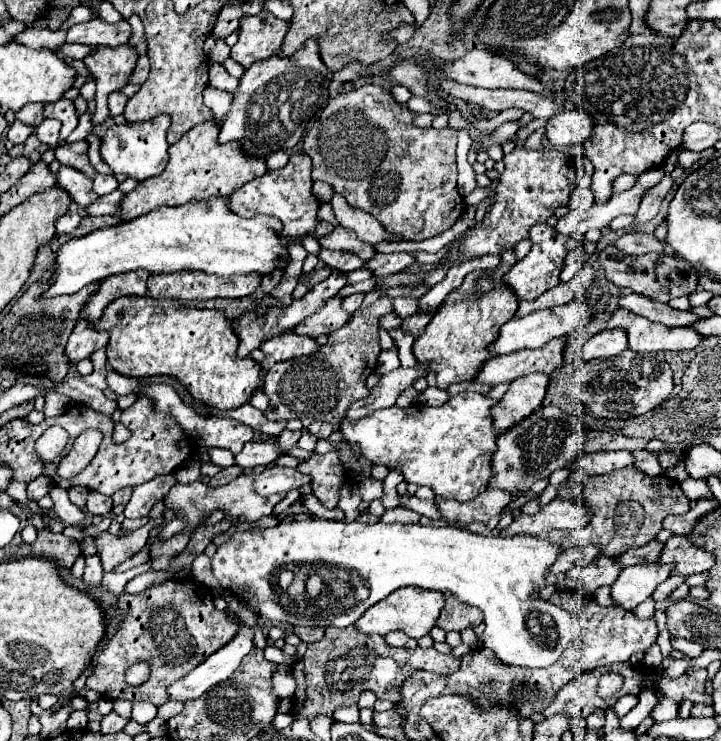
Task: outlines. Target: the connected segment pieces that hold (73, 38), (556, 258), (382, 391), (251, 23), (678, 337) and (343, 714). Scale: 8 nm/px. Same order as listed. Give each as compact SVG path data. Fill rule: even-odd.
M89 20L75 24L67 30L67 42L87 44L87 46L121 46L131 38L131 26L127 20L117 24L107 24L105 20Z
M535 224L529 232L529 240L531 240L531 250L529 254L515 262L513 268L503 276L503 284L509 286L519 300L537 300L543 292L555 288L559 284L559 272L563 270L563 260L565 256L579 244L577 240L573 240L571 236L563 236L559 234L553 226L549 224Z
M417 364L415 368L397 368L397 370L391 370L389 374L383 374L379 378L379 384L369 392L369 396L365 400L353 402L347 408L345 418L355 422L355 420L361 420L363 416L367 416L367 414L371 414L375 410L393 406L397 396L405 388L409 388L417 378L425 376L425 370L427 370L425 364Z
M269 12L247 16L241 20L239 40L231 48L231 58L243 68L249 68L253 62L275 56L281 50L287 30L289 24Z
M625 308L613 312L607 328L625 328L629 336L629 348L635 352L667 352L695 348L705 336L699 336L691 328L669 328L665 324L651 322L643 316L635 316Z
M357 706L339 708L339 710L335 710L333 718L335 718L337 722L359 722L359 708L357 708Z

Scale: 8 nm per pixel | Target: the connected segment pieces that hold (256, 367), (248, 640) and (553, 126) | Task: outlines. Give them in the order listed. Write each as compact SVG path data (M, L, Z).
M125 296L109 304L95 324L99 330L109 330L111 338L107 344L107 360L115 372L129 378L149 378L149 376L173 376L185 386L191 396L217 410L233 410L249 402L253 392L263 384L263 368L253 358L237 356L237 336L233 324L219 310L197 310L184 308L182 303L173 299L157 300L149 296Z
M241 626L239 634L225 644L219 652L211 654L203 664L193 668L181 680L175 680L167 692L171 700L195 700L211 686L227 680L237 666L241 664L243 656L253 648L253 630L249 626Z
M565 110L557 116L551 116L547 124L547 138L555 146L571 146L571 144L583 144L591 138L593 132L593 120L583 110Z

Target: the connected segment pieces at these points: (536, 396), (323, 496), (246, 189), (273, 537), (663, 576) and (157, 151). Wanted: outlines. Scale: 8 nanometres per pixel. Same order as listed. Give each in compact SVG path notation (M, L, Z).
M531 374L513 380L507 394L491 410L495 436L501 436L507 428L513 428L515 424L531 416L531 412L535 412L543 404L549 382L551 376L547 374Z
M329 452L323 456L313 454L297 470L311 476L313 494L325 508L337 508L341 484L347 480L347 472L339 462L337 452Z
M303 152L293 154L289 164L281 170L269 170L263 176L247 182L239 190L231 194L229 208L235 214L243 214L247 218L257 214L277 216L283 222L283 236L307 236L313 234L313 230L319 224L317 212L319 212L319 200L311 192L313 180L311 180L311 158Z
M307 518L303 522L283 522L273 528L253 528L235 532L223 542L211 558L213 576L219 584L243 598L249 608L289 626L337 626L347 628L355 624L367 608L387 598L403 586L419 586L427 590L451 592L465 604L477 606L485 614L485 624L491 634L483 634L479 644L495 652L503 664L525 668L547 668L557 662L569 642L575 638L575 624L571 616L547 600L541 600L539 590L547 586L547 572L555 564L561 546L539 536L481 536L459 528L435 528L421 524L361 524L335 522L321 518Z
M637 564L621 570L619 578L611 586L613 600L625 608L633 610L645 598L649 598L655 588L665 582L671 574L671 564Z
M165 114L153 118L153 120L145 122L145 124L123 124L123 126L113 124L105 132L103 142L101 142L103 160L109 164L109 168L115 174L133 176L139 182L145 180L145 178L151 178L151 176L159 176L165 170L167 162L169 162L169 152L167 152L169 144L165 140L169 124L171 124L171 120Z

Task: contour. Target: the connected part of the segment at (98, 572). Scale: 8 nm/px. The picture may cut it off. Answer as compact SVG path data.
M95 556L85 557L85 568L83 573L83 580L88 585L93 585L102 580L103 569L100 558Z

